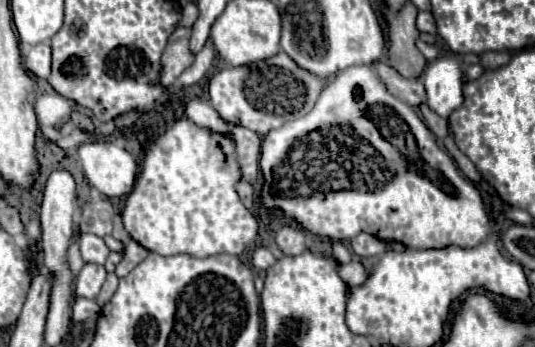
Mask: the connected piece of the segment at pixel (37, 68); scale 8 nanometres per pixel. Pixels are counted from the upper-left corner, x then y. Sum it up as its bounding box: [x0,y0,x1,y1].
[25,43,51,79]

